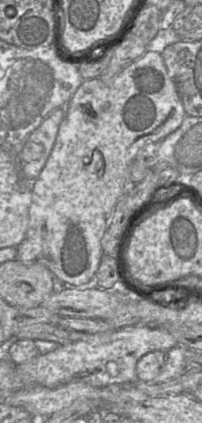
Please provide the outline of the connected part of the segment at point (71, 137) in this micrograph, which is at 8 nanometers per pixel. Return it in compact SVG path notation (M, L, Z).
M147 51L143 56L141 56L139 59L135 60L134 62L132 62L131 64L129 64L126 68L124 68L117 76L115 76L110 82L103 82L100 78L93 78L93 79L89 79L89 80L83 80L82 84L80 85L80 87L76 90L76 92L74 93L74 95L71 97L71 99L69 100L69 102L67 103L66 107L65 107L65 117L63 119L63 121L61 122L60 126L59 126L59 130L56 136L56 140L54 143L54 146L51 150L51 153L43 167L43 169L41 170L40 174L38 175L38 177L31 183L31 203L29 206L29 224L27 227L27 231L26 231L26 235L25 238L23 239L23 241L17 246L17 255L16 255L16 260L24 263L24 264L41 264L45 267L47 267L54 276L58 277L60 280L62 280L64 283L69 284L70 286L73 287L81 287L81 286L85 286L85 285L90 285L93 283L94 281L94 276L97 272L97 269L99 267L100 261L103 254L103 250L102 250L102 246L101 246L101 240L103 238L103 235L108 227L108 223L110 221L112 212L117 204L117 202L119 201L119 199L124 196L125 194L127 194L130 189L132 189L132 187L135 185L134 183L132 183L129 179L128 179L128 169L131 165L131 163L135 160L137 153L139 152L139 150L144 147L147 143L153 143L153 142L159 142L162 139L164 139L166 136L168 136L169 134L171 134L172 132L174 132L175 130L177 130L180 125L183 122L184 117L186 116L185 110L184 110L184 106L183 103L181 101L181 98L178 94L178 91L176 89L176 85L173 82L173 80L169 77L168 72L167 72L167 68L166 65L164 63L164 59L162 57L162 55L160 53L154 52L154 51Z

